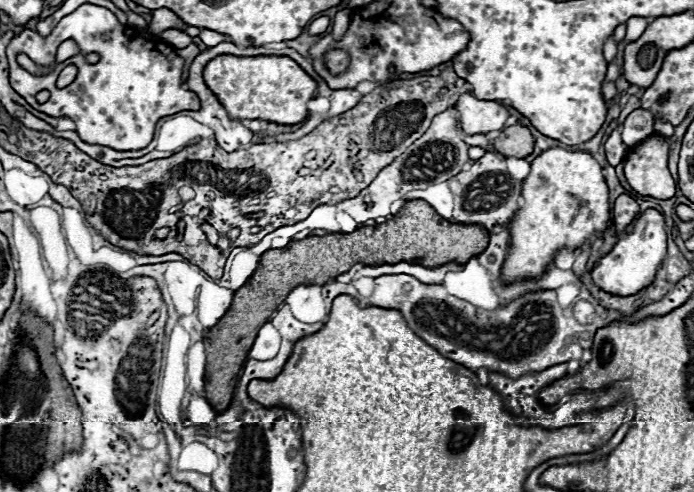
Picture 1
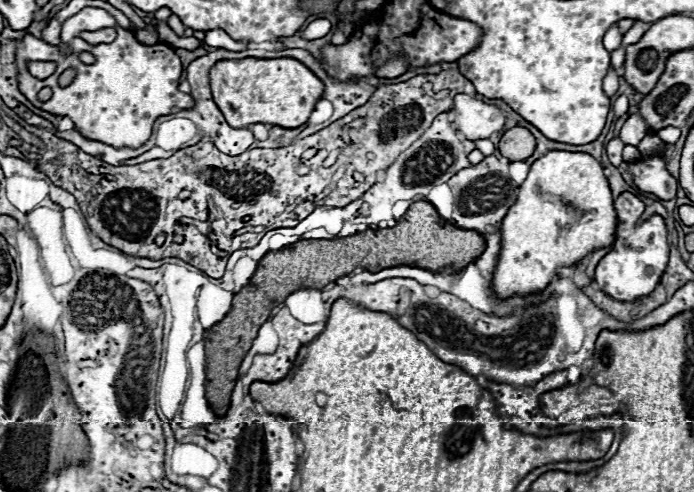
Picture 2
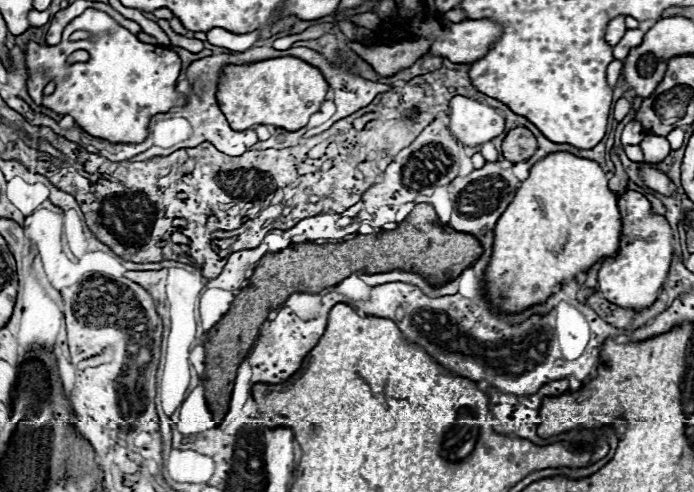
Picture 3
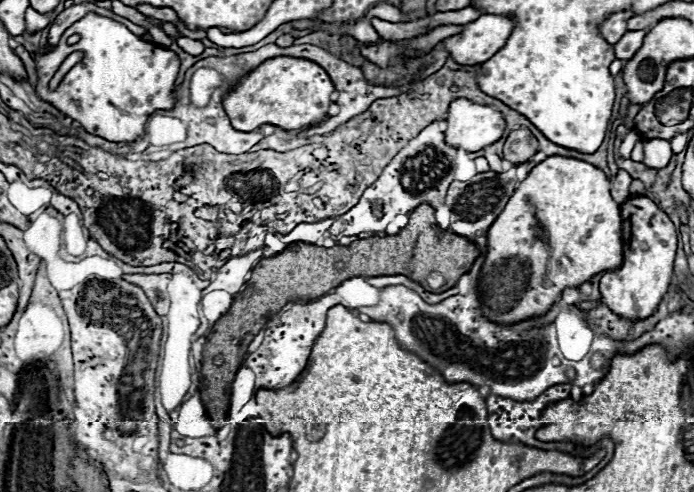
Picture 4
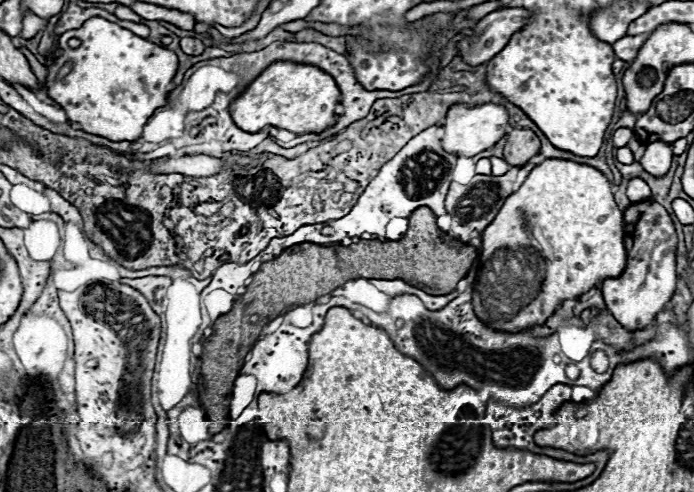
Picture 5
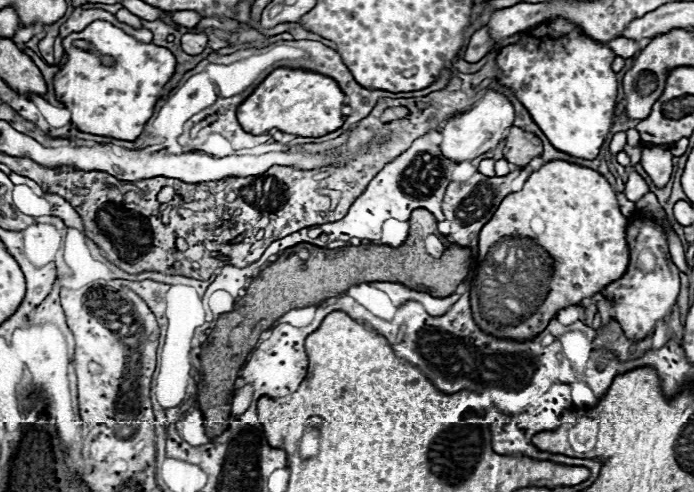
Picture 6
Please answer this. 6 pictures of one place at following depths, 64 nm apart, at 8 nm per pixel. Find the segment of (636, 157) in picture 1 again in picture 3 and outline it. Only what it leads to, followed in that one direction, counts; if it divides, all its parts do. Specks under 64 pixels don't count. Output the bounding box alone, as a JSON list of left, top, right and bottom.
[640,164,676,196]

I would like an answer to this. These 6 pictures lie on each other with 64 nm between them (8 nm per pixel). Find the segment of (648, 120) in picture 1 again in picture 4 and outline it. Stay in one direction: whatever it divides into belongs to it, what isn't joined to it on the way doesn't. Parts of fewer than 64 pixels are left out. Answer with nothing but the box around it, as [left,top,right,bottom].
[620,128,638,158]

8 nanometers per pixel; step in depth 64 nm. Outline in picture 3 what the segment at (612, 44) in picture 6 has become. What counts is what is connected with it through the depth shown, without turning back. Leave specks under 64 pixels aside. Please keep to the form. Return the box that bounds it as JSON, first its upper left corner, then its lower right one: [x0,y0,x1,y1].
[614,28,644,60]

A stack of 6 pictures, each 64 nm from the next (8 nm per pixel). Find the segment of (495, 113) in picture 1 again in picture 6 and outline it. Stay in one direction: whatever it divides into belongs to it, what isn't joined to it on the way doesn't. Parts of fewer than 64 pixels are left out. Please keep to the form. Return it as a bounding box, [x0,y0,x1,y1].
[440,90,516,162]

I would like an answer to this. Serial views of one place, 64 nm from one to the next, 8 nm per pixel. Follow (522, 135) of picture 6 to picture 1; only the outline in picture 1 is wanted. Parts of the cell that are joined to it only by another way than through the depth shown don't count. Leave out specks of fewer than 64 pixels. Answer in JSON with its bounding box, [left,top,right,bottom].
[494,126,534,158]

